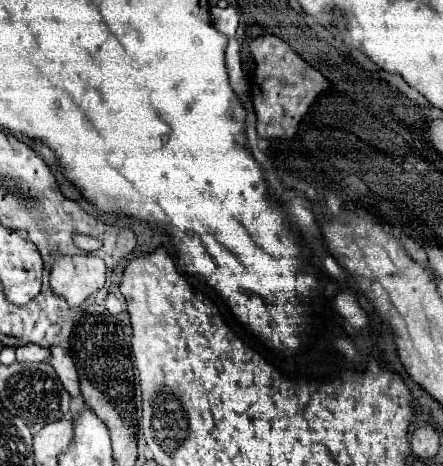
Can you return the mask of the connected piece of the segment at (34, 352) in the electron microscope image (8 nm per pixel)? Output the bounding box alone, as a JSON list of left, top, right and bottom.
[17,345,51,363]

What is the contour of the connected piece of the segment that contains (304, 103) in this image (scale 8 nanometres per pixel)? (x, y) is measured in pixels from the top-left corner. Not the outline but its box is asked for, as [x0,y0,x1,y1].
[251,35,329,139]

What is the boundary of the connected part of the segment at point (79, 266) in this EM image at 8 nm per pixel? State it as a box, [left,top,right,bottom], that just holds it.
[51,255,107,307]

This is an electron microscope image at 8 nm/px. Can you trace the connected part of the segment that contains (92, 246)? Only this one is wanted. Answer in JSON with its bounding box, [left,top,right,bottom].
[73,235,101,251]

